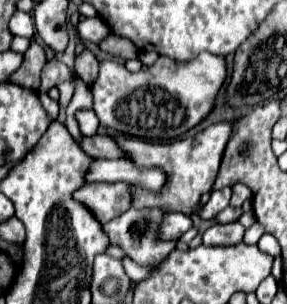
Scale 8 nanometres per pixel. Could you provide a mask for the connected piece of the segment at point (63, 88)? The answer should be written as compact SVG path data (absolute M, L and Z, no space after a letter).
M62 82L56 88L60 90L60 100L58 100L60 106L68 106L68 102L70 102L70 98L74 94L74 84L72 82Z

